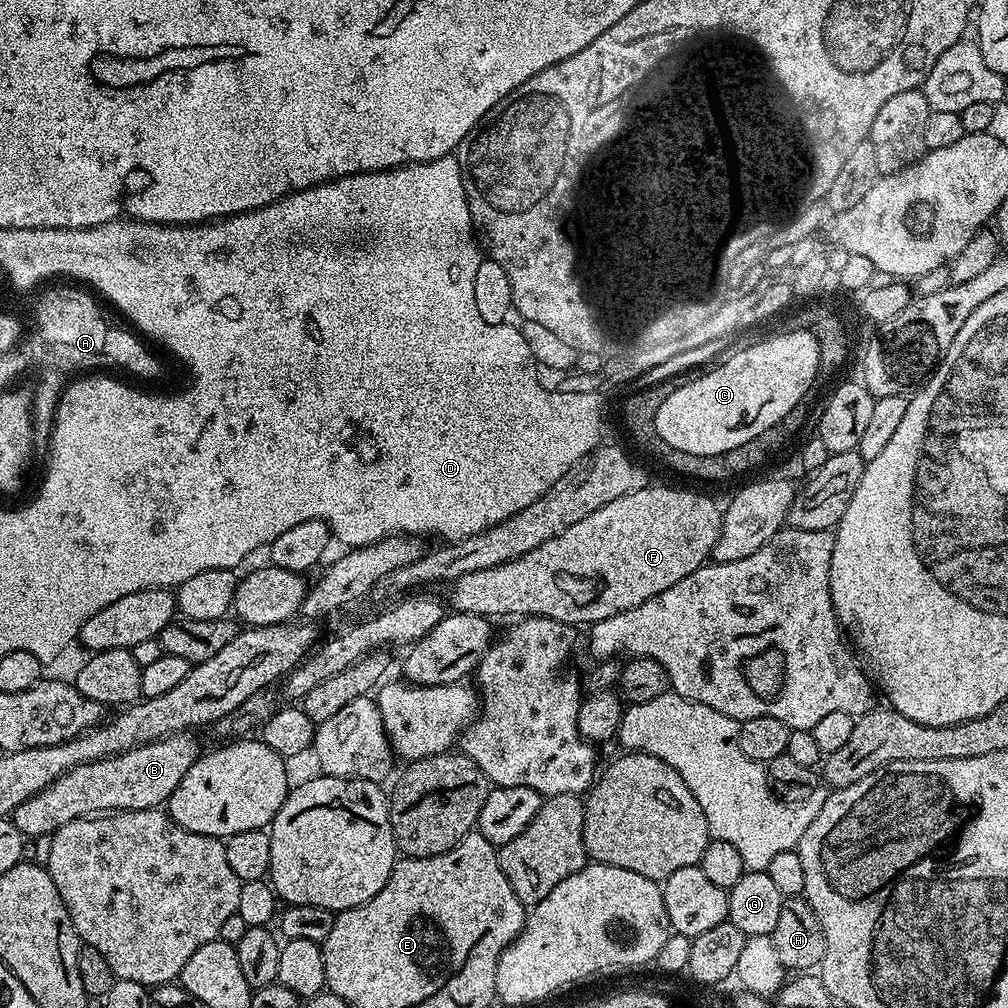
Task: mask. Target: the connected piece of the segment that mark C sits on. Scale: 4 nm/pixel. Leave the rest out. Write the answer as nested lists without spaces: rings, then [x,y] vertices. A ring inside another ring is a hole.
[[[800,328],[797,332],[780,332],[765,340],[757,339],[746,350],[721,361],[717,368],[710,369],[705,376],[697,380],[685,379],[658,406],[655,431],[662,442],[674,450],[682,450],[686,454],[722,454],[726,450],[734,450],[734,446],[742,446],[742,442],[750,442],[750,438],[762,434],[762,430],[770,430],[774,422],[786,418],[799,400],[814,388],[814,382],[818,380],[819,344],[815,331],[808,329],[807,332]]]

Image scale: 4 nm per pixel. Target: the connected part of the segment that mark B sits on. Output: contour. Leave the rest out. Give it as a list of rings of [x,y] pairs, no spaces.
[[[191,731],[175,732],[173,736],[140,744],[117,756],[107,756],[82,766],[74,766],[38,794],[26,798],[12,812],[10,821],[25,838],[48,838],[66,826],[66,822],[74,822],[83,816],[167,805],[174,790],[178,790],[178,782],[186,778],[186,770],[190,770],[190,766],[194,766],[202,754],[200,740],[196,736],[199,735]]]

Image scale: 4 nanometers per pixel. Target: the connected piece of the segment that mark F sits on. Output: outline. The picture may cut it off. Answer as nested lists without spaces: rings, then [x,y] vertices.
[[[660,484],[639,488],[606,502],[594,514],[586,514],[582,522],[562,530],[550,542],[542,542],[534,550],[514,558],[502,566],[490,566],[490,570],[474,570],[474,574],[462,574],[462,578],[447,585],[448,600],[452,612],[469,612],[475,616],[497,618],[509,612],[512,618],[545,616],[563,624],[591,626],[602,618],[614,618],[622,610],[630,610],[662,590],[670,590],[674,582],[682,582],[686,574],[694,574],[709,563],[714,542],[722,526],[722,508],[708,496],[691,492],[688,488],[667,488]]]

